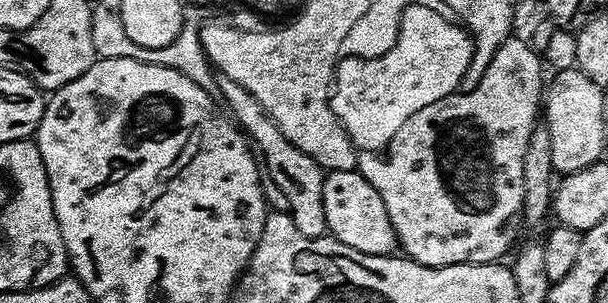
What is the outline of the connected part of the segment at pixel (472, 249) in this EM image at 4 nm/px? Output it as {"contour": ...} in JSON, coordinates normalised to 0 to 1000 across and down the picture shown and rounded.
{"contour":[[[840,119],[822,145],[822,158],[809,185],[806,205],[798,208],[789,244],[789,264],[783,287],[773,297],[773,323],[750,330],[742,353],[719,376],[717,393],[704,413],[697,413],[689,432],[671,426],[663,446],[655,446],[651,475],[646,479],[646,535],[632,541],[617,531],[617,518],[589,525],[587,564],[597,574],[625,634],[625,660],[632,660],[632,686],[638,686],[638,726],[645,726],[645,752],[655,782],[655,809],[666,848],[676,851],[679,865],[689,865],[699,878],[742,878],[758,865],[816,865],[827,845],[840,835],[839,809],[852,772],[852,746],[860,743],[859,690],[862,686],[862,502],[868,488],[868,449],[875,449],[882,406],[888,389],[888,353],[895,337],[895,257],[891,271],[891,231],[895,205],[885,178],[865,139],[857,139],[857,122]]]}

